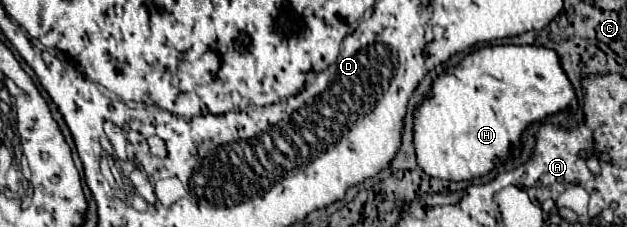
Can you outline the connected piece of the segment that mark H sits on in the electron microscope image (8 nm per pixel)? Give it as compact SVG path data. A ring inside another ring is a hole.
M534 45L482 47L466 55L456 67L448 67L436 81L432 81L430 95L414 109L416 163L426 175L448 181L464 181L486 175L494 169L496 157L508 157L510 147L520 143L520 135L528 123L540 121L566 107L576 107L576 95L552 49Z

